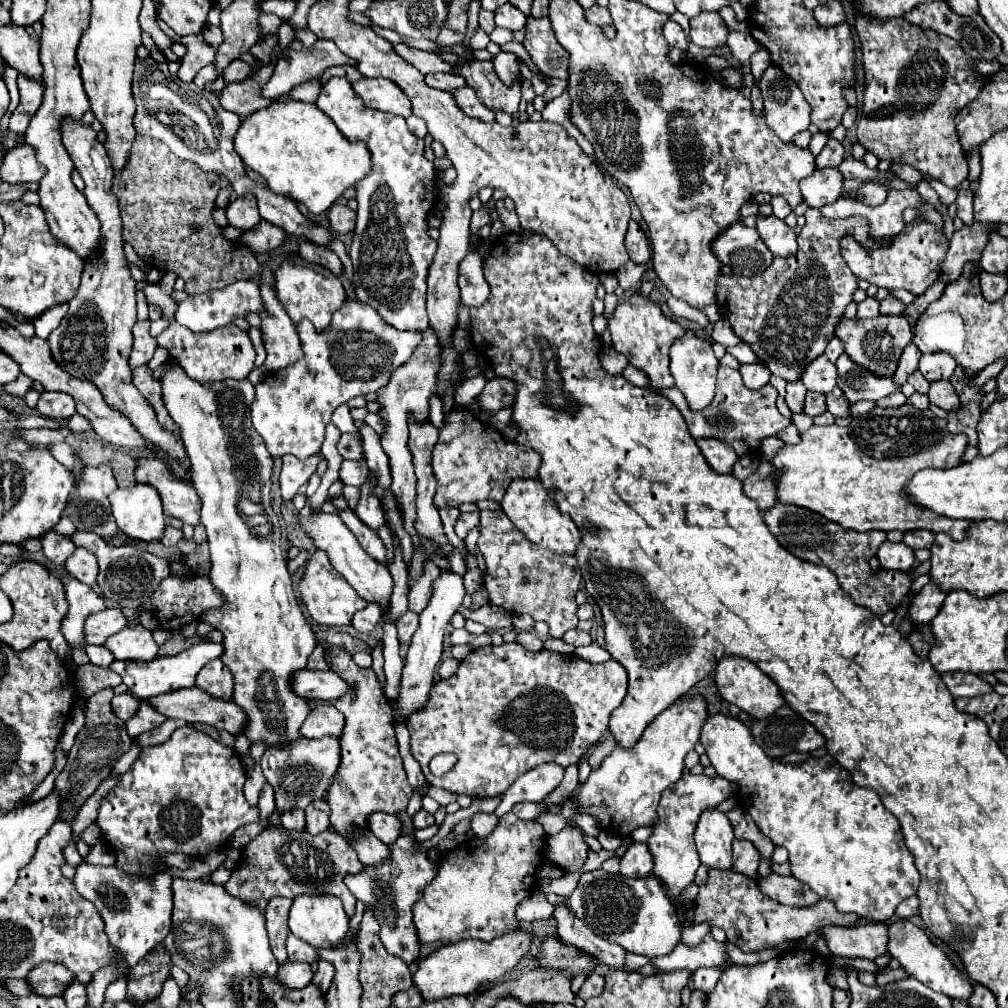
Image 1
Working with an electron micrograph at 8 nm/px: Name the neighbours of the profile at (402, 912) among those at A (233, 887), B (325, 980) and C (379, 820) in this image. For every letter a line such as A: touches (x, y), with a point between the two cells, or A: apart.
A: touches (348, 887)
B: apart
C: touches (396, 839)

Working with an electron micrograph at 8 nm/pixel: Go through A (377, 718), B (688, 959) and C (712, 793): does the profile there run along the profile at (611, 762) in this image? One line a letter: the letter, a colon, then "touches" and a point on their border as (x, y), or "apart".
A: apart
B: apart
C: touches (660, 797)

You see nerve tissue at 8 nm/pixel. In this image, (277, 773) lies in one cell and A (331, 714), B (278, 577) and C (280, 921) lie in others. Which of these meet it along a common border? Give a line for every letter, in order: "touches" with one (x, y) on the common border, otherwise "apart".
A: touches (320, 738)
B: touches (284, 747)
C: apart

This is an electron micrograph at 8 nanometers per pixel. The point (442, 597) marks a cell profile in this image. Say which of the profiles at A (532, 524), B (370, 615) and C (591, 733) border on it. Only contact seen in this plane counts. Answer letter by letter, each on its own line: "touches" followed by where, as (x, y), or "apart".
A: apart
B: apart
C: touches (426, 701)

